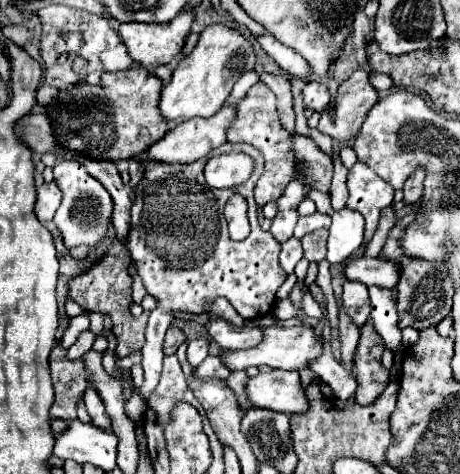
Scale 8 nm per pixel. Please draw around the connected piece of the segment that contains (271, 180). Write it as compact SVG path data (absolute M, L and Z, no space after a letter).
M258 81L248 93L246 97L238 103L236 107L236 117L230 123L230 129L226 133L230 143L236 141L246 141L252 143L254 147L258 147L264 153L266 159L266 169L262 179L258 179L256 187L254 187L254 197L256 203L262 207L270 201L278 201L280 193L284 191L284 187L288 185L288 181L294 177L294 167L292 167L292 135L282 127L280 117L278 117L278 109L276 109L276 95L270 91L270 87L262 81Z

